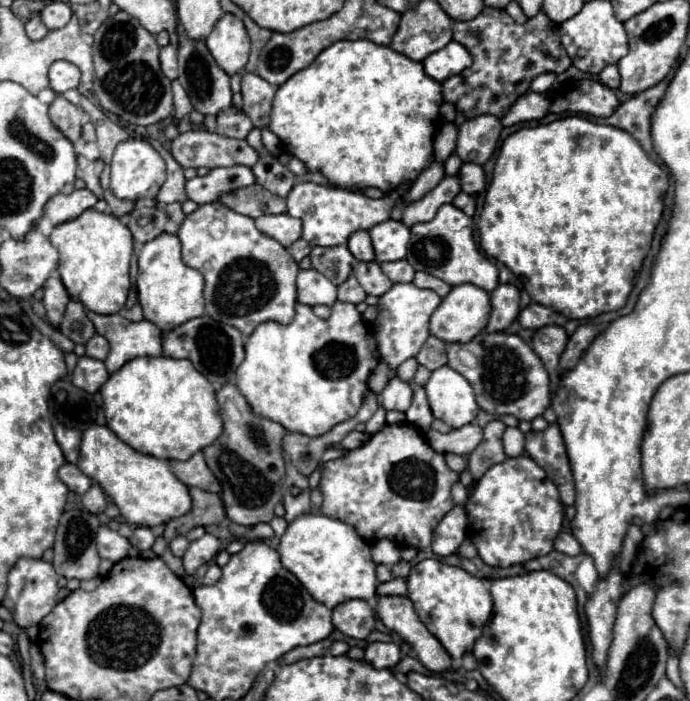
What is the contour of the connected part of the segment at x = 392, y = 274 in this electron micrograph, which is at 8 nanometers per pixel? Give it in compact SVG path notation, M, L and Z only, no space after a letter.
M399 259L393 263L381 263L381 269L393 283L411 283L415 275L413 267L405 259Z

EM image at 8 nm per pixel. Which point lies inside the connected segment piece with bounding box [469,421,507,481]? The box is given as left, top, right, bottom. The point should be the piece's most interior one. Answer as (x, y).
(490, 451)

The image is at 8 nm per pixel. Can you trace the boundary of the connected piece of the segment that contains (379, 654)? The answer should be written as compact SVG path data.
M371 643L365 649L365 661L375 669L393 669L401 659L399 647L395 643Z

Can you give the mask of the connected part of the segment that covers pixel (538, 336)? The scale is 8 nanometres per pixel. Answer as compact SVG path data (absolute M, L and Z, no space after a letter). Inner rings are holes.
M547 325L535 331L533 337L533 351L537 357L543 361L545 369L553 375L559 367L559 357L567 345L567 333L563 327L557 325Z

